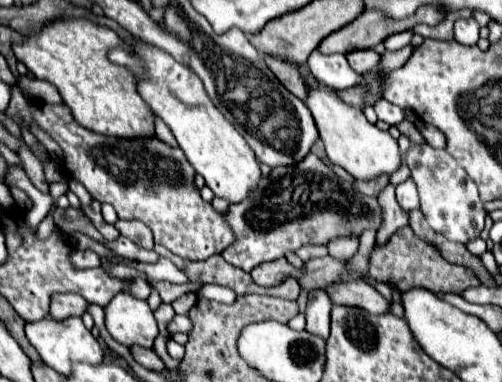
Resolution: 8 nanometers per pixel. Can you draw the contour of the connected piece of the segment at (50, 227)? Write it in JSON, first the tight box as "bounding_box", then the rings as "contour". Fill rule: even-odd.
{"bounding_box":[37,206,55,240],"contour":[[[52,206],[51,210],[47,214],[47,217],[45,217],[45,219],[39,224],[37,228],[37,236],[42,240],[48,238],[54,230],[55,227],[54,221],[47,220],[47,218],[49,219],[52,218],[51,213],[54,208],[55,206]]]}

